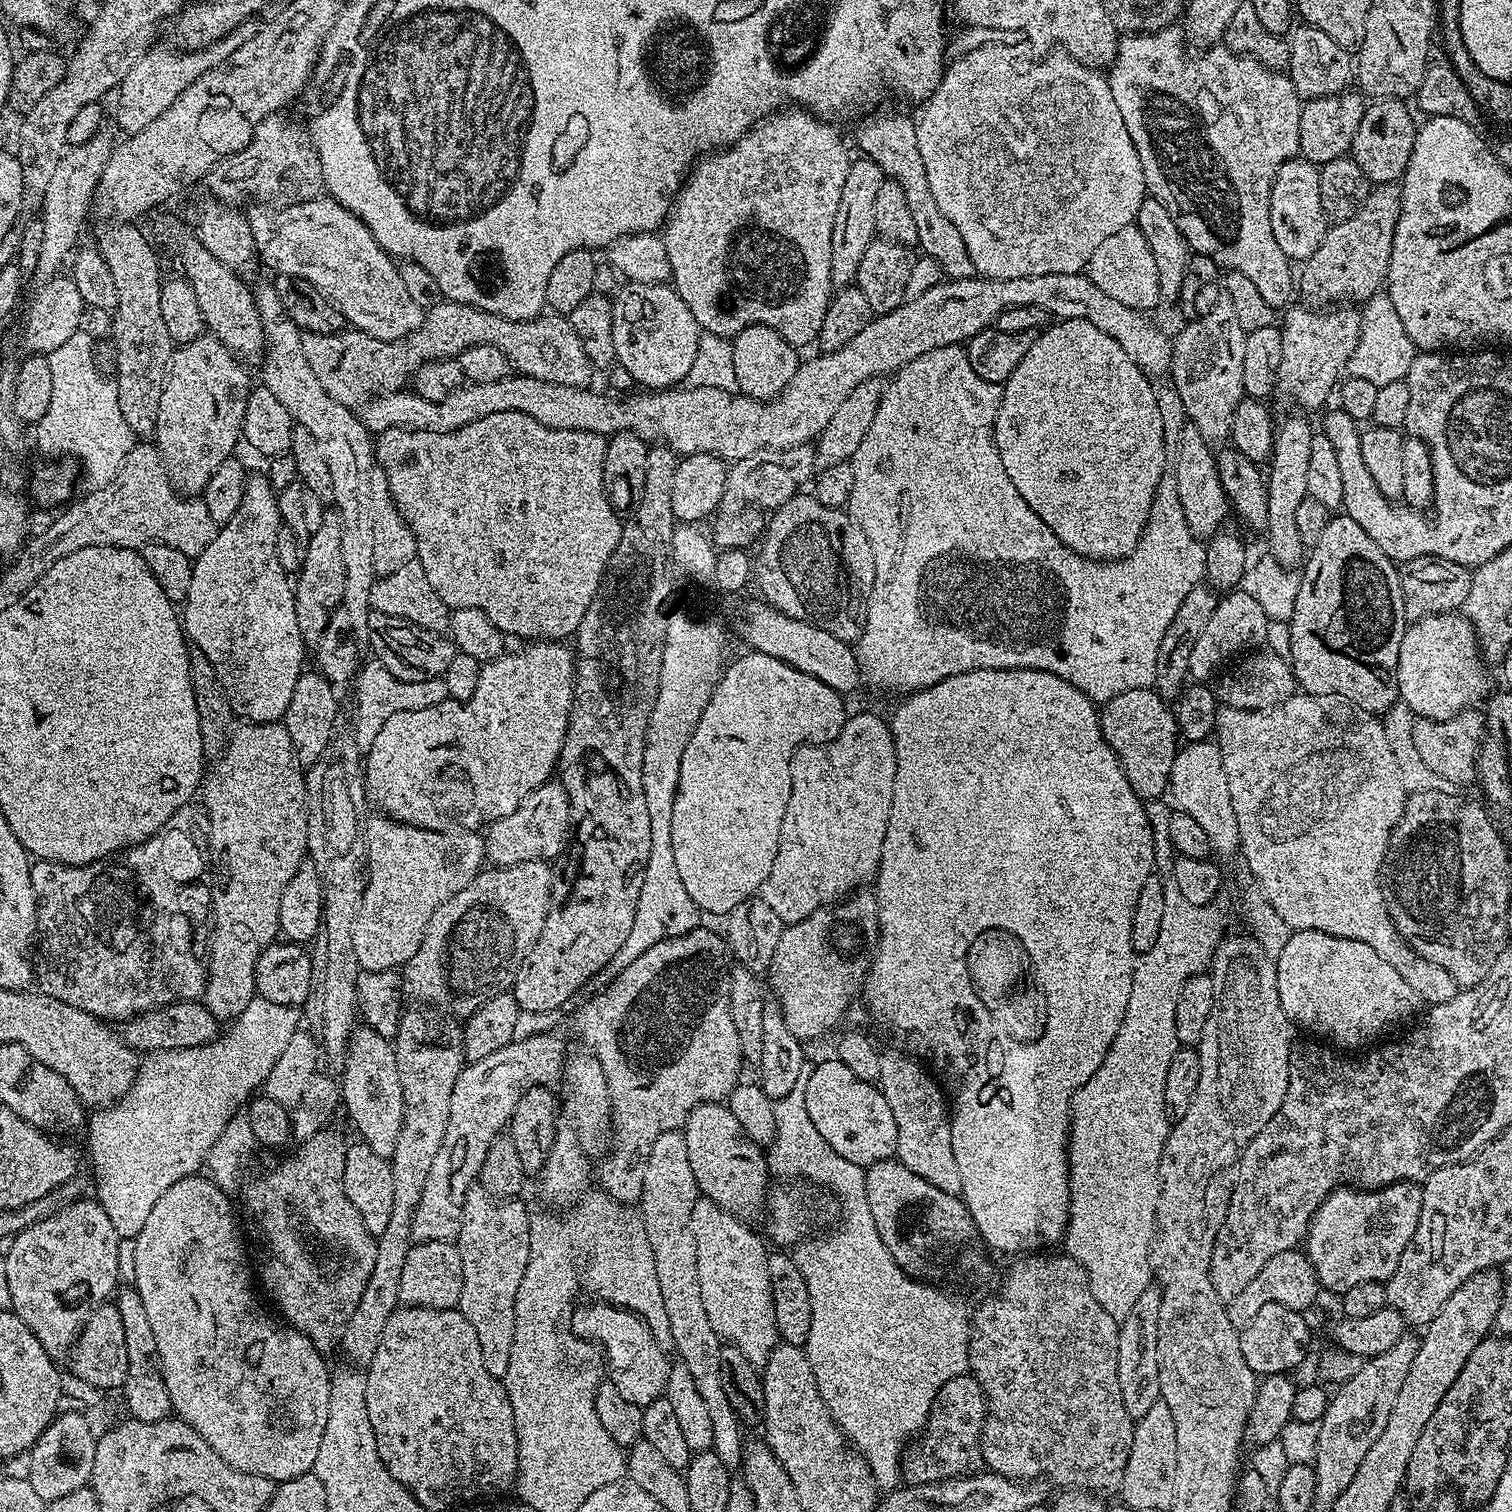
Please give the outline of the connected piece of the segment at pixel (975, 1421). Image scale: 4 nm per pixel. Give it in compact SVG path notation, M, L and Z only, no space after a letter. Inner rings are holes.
M970 1374L950 1378L950 1382L946 1382L946 1386L938 1390L930 1406L928 1422L919 1437L920 1444L913 1443L903 1453L900 1461L903 1483L908 1486L939 1484L941 1480L955 1480L957 1476L981 1471L980 1435L987 1417L988 1399L984 1397L978 1381Z

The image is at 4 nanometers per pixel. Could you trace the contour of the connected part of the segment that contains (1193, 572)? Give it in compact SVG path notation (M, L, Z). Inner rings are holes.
M953 346L950 348L939 348L938 350L930 350L926 354L922 354L917 360L911 360L910 363L904 365L887 381L884 397L880 399L878 412L874 414L874 422L870 422L870 430L866 430L866 438L862 438L862 446L858 446L858 450L850 463L854 470L854 490L850 490L850 498L846 505L846 511L856 525L862 530L862 534L866 534L866 542L870 542L870 550L874 552L874 570L876 577L872 583L872 593L866 601L866 615L862 621L864 629L859 640L855 641L854 651L856 654L856 662L860 666L860 671L876 688L885 688L888 692L900 692L899 694L911 694L920 692L924 688L934 686L938 682L942 682L951 676L958 674L972 673L974 670L982 670L983 668L1033 668L1034 670L1042 670L1050 674L1058 674L1058 678L1062 678L1066 682L1070 682L1070 686L1078 686L1078 690L1082 690L1082 694L1086 694L1093 702L1103 702L1114 698L1118 694L1122 694L1126 690L1138 690L1139 688L1152 688L1156 683L1156 663L1158 662L1158 646L1162 642L1162 634L1166 634L1166 626L1170 626L1178 606L1182 606L1182 598L1186 598L1186 594L1190 594L1190 590L1195 584L1201 583L1205 579L1204 563L1206 562L1206 544L1203 539L1197 538L1190 530L1190 526L1186 522L1186 514L1182 514L1182 498L1178 498L1178 482L1176 481L1176 473L1172 470L1166 470L1160 479L1160 489L1156 492L1156 501L1152 503L1152 513L1148 515L1148 524L1144 528L1144 532L1140 535L1136 548L1130 555L1119 558L1108 558L1101 562L1096 558L1080 556L1077 552L1072 552L1066 545L1061 542L1058 537L1050 530L1050 526L1046 526L1046 522L1042 522L1038 518L1038 514L1034 514L1034 510L1030 510L1030 506L1026 502L1026 498L1022 498L1022 494L1018 494L1018 490L1014 487L1014 482L1010 482L1010 474L1006 474L1006 466L1002 466L1002 458L998 454L996 444L992 440L992 427L996 421L998 414L998 406L1000 405L1001 385L994 382L986 382L986 378L978 378L978 374L974 374L974 370L970 366L970 358L967 351L963 347Z

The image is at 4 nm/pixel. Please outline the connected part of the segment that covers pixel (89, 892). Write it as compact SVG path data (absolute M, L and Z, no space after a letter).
M189 802L181 806L178 810L174 810L174 814L170 814L170 818L166 818L166 822L160 827L160 831L156 835L144 840L140 844L134 844L131 848L123 849L103 860L95 860L93 864L59 864L53 860L36 860L32 864L30 870L30 886L34 886L34 898L36 899L36 935L38 937L38 947L34 952L34 984L41 992L45 992L50 998L58 998L58 1002L66 1002L66 1006L78 1006L78 1010L86 1010L92 1016L98 1016L105 1022L123 1022L125 1020L132 1019L133 1016L140 1016L144 1012L149 1012L151 1008L164 1008L168 1004L174 1004L178 1000L194 1000L199 1001L204 994L204 982L206 979L206 970L196 970L196 962L198 964L206 964L205 960L205 945L200 945L196 941L196 936L192 933L192 924L204 924L209 923L212 915L212 910L206 910L204 908L204 900L200 898L202 894L202 884L198 884L198 892L194 890L194 878L210 878L210 849L208 847L208 815L204 812L204 805L200 802Z

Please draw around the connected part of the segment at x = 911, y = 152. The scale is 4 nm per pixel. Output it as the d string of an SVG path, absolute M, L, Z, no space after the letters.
M880 108L876 116L868 116L856 128L856 144L861 148L863 155L872 160L884 172L885 177L898 186L902 186L902 191L906 193L906 203L910 205L910 215L914 218L914 226L918 230L916 244L923 255L934 258L938 262L941 273L949 280L967 280L977 275L974 262L970 258L970 250L966 250L966 242L962 242L962 234L958 234L958 226L942 214L942 209L938 206L938 201L930 190L930 178L926 178L926 166L922 162L922 153L918 150L918 134L916 133L917 121L912 120L904 112L895 112L892 108Z

